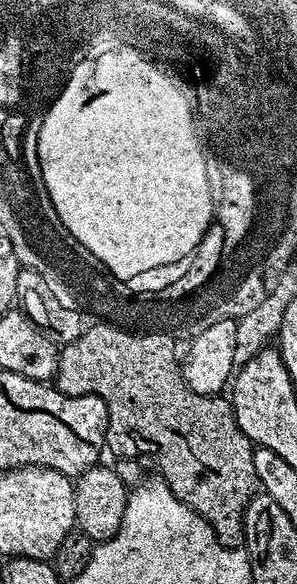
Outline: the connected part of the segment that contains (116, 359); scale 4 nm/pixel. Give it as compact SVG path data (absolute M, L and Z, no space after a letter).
M105 320L93 325L97 326L86 325L81 335L60 347L57 389L65 394L94 394L103 399L109 417L105 433L108 453L117 454L118 459L150 454L173 495L207 520L217 542L230 548L240 547L245 540L245 509L259 483L253 460L255 447L243 436L235 420L232 401L225 396L191 392L181 375L178 359L170 349L169 339L162 332L134 332Z

